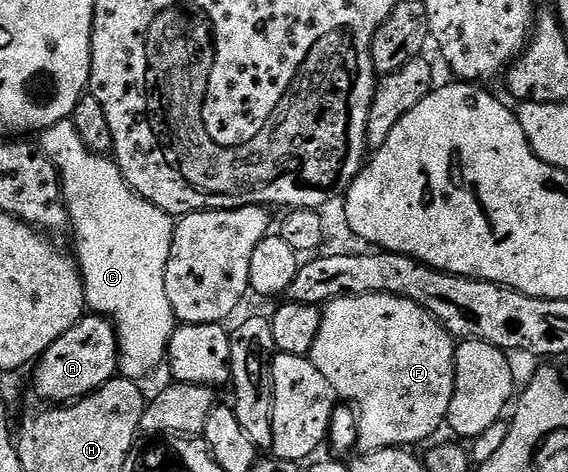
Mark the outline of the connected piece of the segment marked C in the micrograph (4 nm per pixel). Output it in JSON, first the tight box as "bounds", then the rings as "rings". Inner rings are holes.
{"bounds":[41,119,177,381],"rings":[[[70,119],[48,128],[42,133],[41,140],[43,153],[55,163],[59,172],[63,200],[67,203],[67,218],[70,227],[75,227],[73,252],[83,274],[88,309],[106,316],[115,326],[115,337],[119,339],[119,372],[128,380],[142,381],[142,376],[150,377],[164,363],[167,343],[177,327],[165,294],[165,262],[169,262],[169,246],[173,242],[176,221],[165,210],[138,196],[125,182],[114,159],[90,152]]]}

